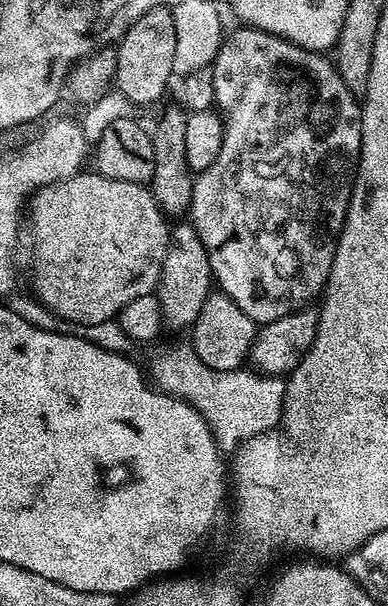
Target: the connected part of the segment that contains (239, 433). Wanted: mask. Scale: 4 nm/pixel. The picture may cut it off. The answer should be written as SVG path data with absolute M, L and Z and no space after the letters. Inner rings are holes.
M189 346L178 347L175 351L164 356L158 363L157 390L173 395L175 399L182 399L189 407L196 409L214 434L214 442L223 452L230 453L247 439L262 435L265 431L277 428L282 421L282 408L286 405L287 380L282 377L269 377L260 373L253 373L248 369L236 371L217 371L204 361Z

